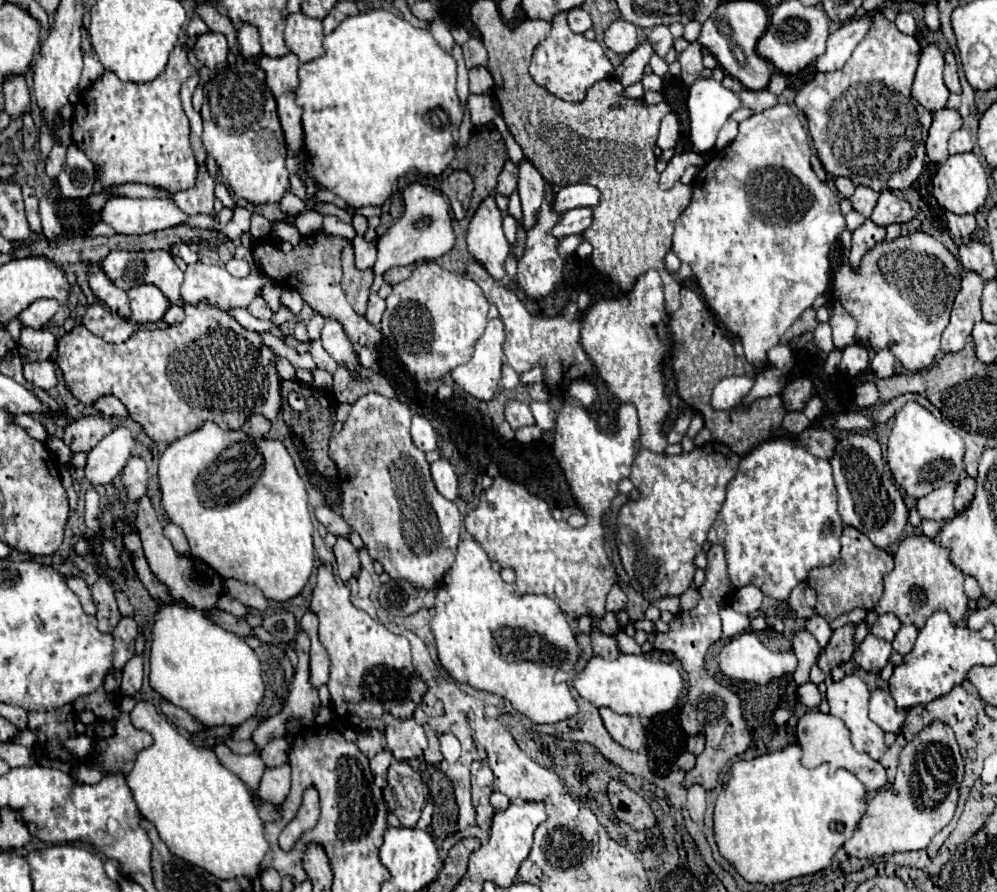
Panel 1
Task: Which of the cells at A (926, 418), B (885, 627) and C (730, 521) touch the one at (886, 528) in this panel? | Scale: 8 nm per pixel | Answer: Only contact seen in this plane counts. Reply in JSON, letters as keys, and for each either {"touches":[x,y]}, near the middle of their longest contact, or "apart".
{"A":{"touches":[895,482]},"B":"apart","C":{"touches":[837,492]}}

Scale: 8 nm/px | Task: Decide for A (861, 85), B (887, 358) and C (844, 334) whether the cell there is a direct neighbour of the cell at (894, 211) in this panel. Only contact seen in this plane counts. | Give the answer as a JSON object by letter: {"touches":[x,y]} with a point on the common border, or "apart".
{"A":{"touches":[887,189]},"B":"apart","C":"apart"}

